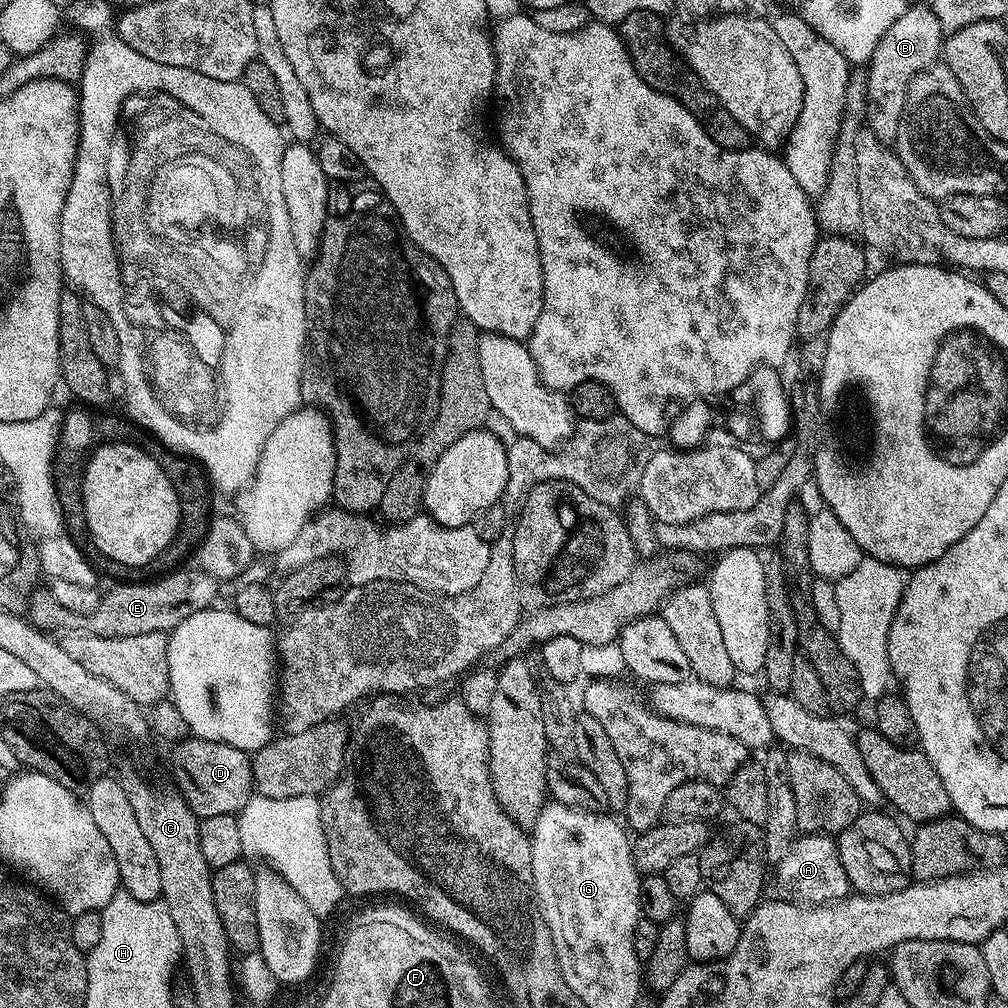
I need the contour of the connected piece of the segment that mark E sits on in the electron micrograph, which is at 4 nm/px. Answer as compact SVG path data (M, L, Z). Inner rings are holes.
M181 566L152 579L156 580L150 581L149 584L113 583L113 588L101 595L98 606L89 616L79 616L70 610L62 610L62 606L58 606L58 602L52 597L51 591L37 590L32 594L26 616L34 627L47 634L56 634L61 630L83 630L91 636L102 638L134 638L138 634L167 634L182 622L186 622L190 614L198 614L198 610L206 610L217 603L218 582L198 567Z

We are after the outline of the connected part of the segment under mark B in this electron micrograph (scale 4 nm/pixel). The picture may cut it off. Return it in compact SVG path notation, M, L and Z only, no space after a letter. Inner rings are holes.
M912 2L878 42L871 60L866 64L866 128L874 134L874 138L878 138L878 142L895 145L908 97L908 84L919 72L937 63L945 39L945 30L934 10L922 2Z

